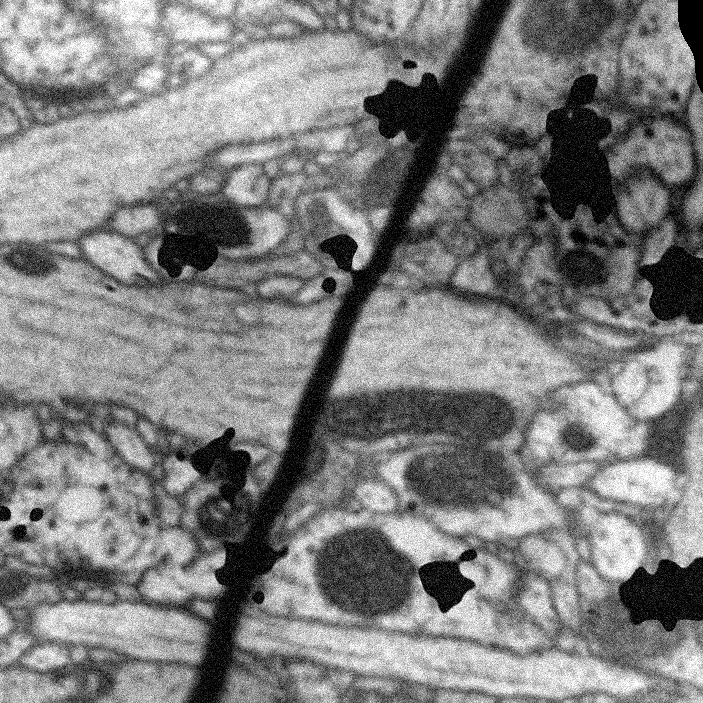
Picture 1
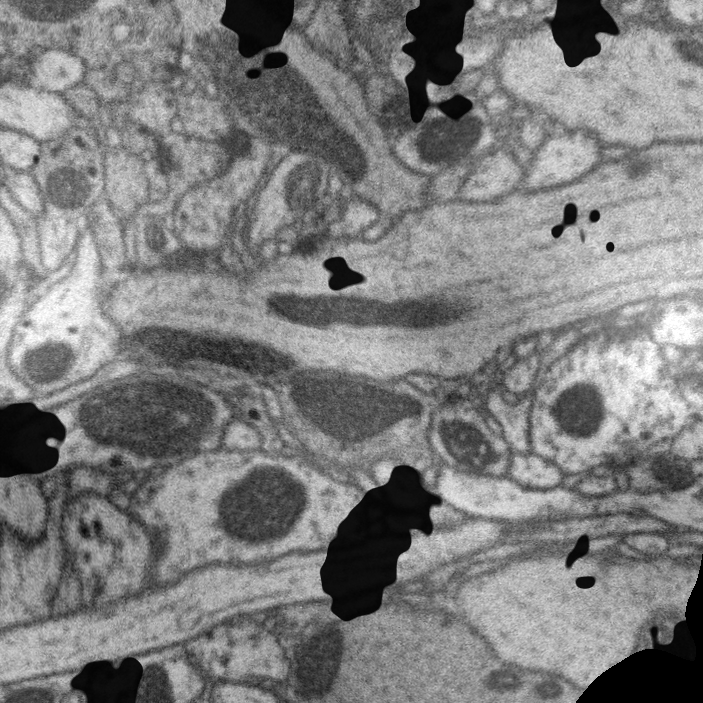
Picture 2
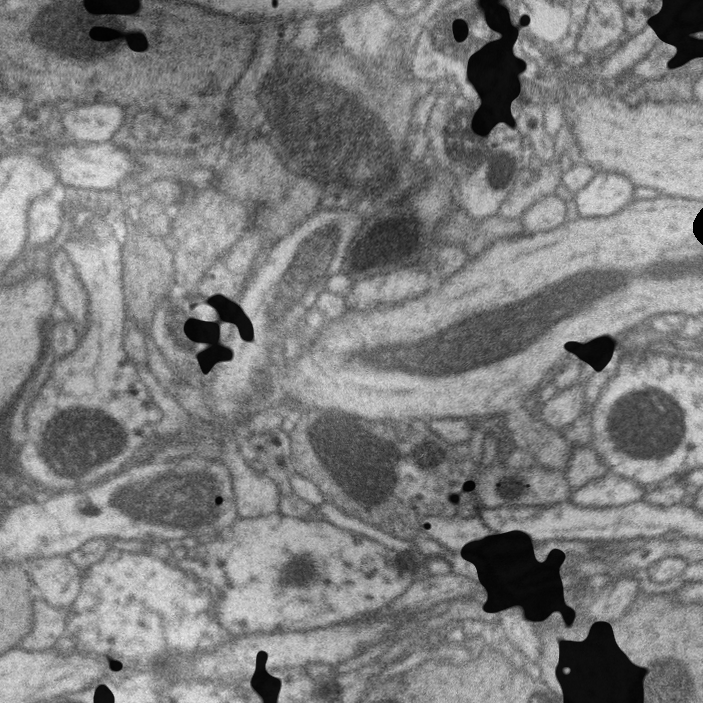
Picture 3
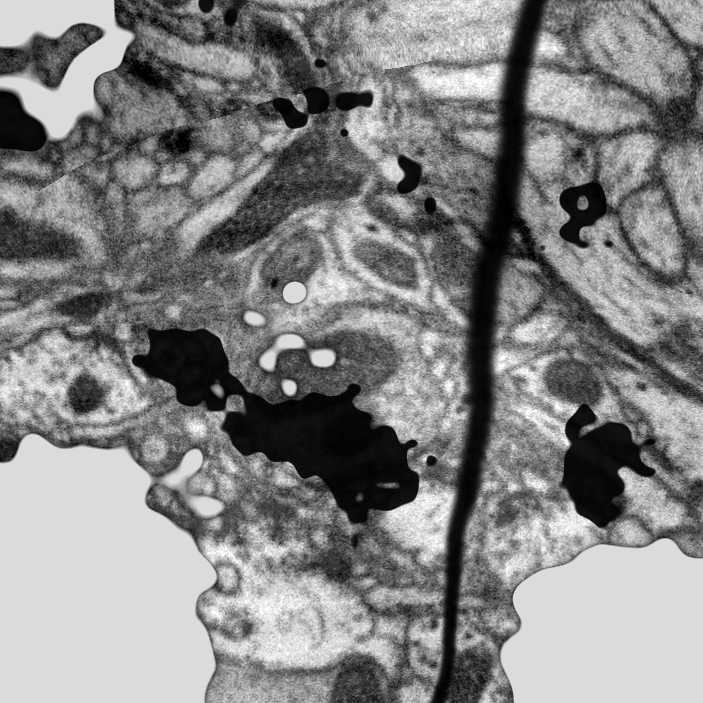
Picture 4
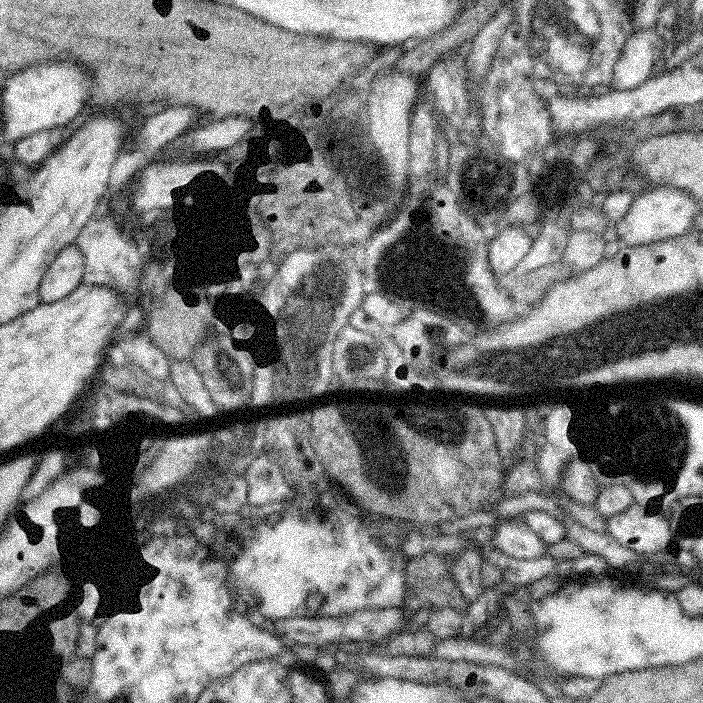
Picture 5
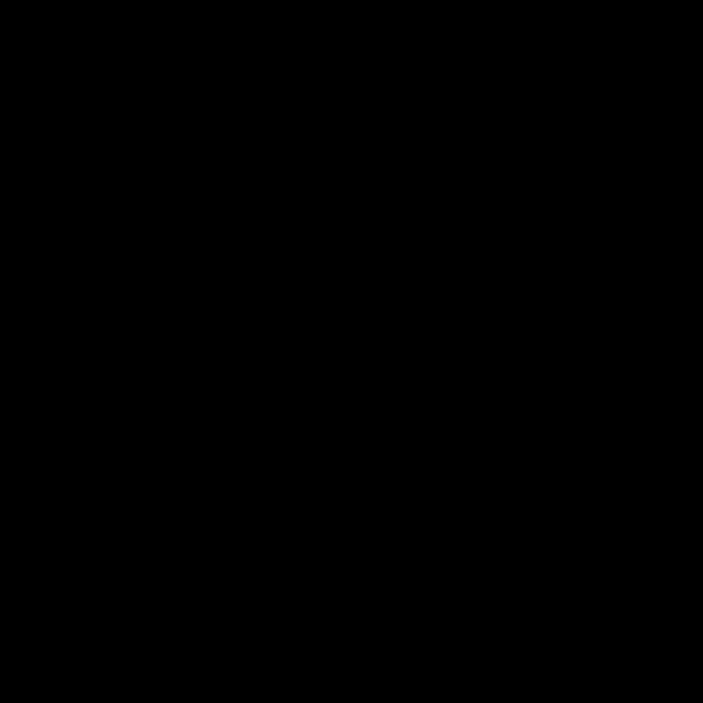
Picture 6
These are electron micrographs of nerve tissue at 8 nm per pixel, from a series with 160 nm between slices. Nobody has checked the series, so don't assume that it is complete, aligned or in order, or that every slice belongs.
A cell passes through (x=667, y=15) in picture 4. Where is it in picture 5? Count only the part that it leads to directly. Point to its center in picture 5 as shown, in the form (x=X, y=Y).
(x=50, y=94)

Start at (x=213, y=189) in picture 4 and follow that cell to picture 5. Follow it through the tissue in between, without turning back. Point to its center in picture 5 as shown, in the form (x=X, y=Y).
(x=507, y=251)

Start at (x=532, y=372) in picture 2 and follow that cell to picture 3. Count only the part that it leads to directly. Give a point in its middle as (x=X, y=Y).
(x=562, y=409)

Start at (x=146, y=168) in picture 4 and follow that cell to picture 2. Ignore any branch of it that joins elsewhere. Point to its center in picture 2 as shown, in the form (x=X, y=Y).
(x=491, y=176)

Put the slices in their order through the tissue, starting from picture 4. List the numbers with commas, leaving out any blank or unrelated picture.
4, 5, 3, 2, 1

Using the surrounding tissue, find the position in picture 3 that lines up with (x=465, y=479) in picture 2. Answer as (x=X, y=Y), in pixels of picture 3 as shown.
(x=493, y=511)

